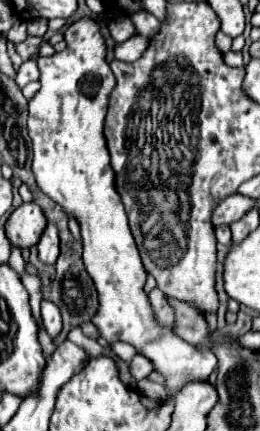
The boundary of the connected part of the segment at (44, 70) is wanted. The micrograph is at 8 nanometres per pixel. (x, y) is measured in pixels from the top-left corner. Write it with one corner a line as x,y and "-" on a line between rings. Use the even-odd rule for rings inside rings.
88,16
72,22
64,32
64,40
66,50
38,58
42,88
28,102
27,130
34,146
32,170
40,190
80,222
84,242
82,258
100,292
100,312
92,318
100,336
108,342
128,342
150,358
154,368
166,376
166,388
174,396
184,384
206,380
218,360
212,352
200,352
180,340
170,328
160,328
154,320
148,296
142,290
146,282
144,266
128,228
124,204
116,192
104,138
108,98
116,86
106,62
108,48
100,24

